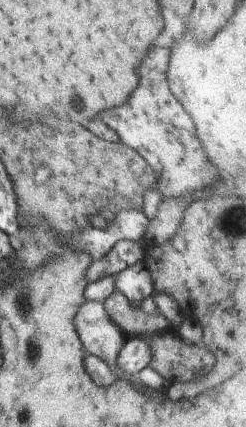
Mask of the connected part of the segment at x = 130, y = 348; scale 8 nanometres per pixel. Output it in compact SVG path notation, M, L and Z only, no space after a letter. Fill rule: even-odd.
M127 336L123 349L117 355L117 367L129 374L139 375L151 363L151 343L147 337Z

